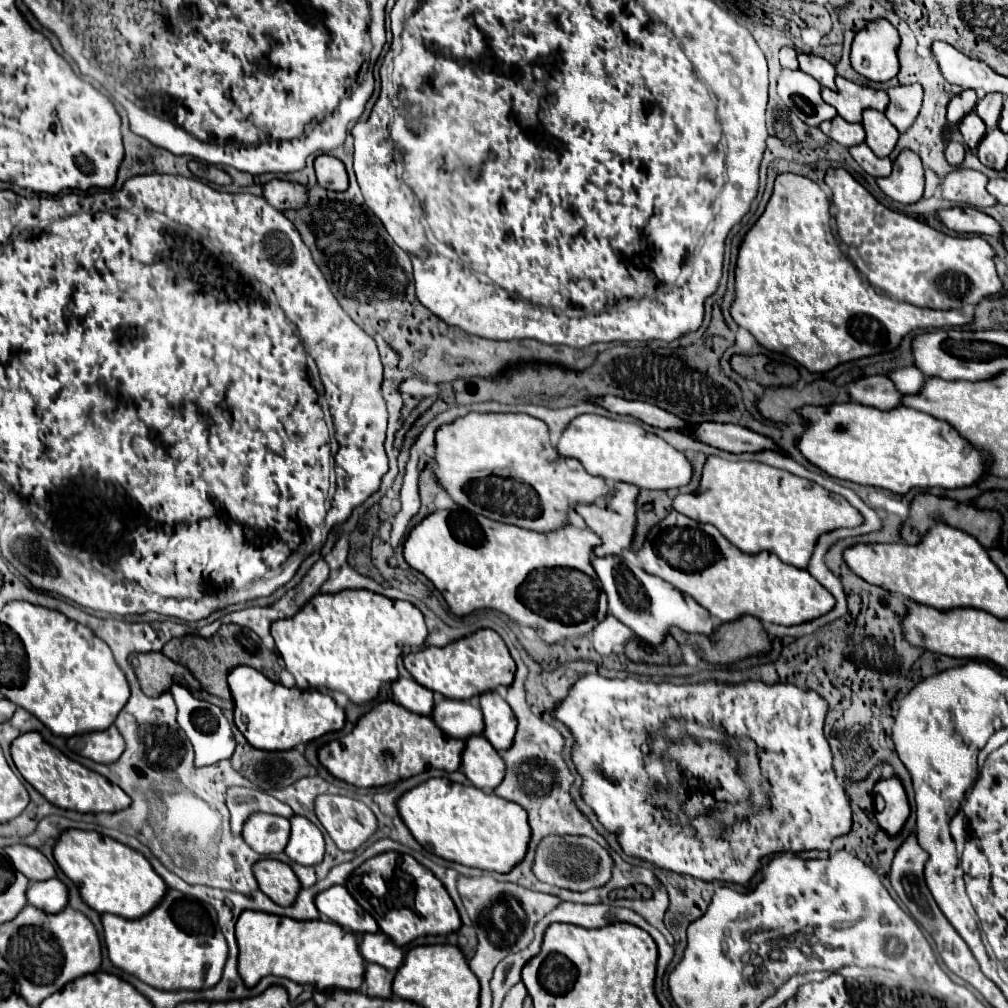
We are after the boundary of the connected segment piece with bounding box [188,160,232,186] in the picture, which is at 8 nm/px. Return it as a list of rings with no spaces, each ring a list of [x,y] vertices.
[[[190,160],[190,162],[188,162],[188,168],[190,168],[190,172],[192,172],[196,178],[202,178],[202,180],[208,180],[208,182],[214,182],[214,184],[220,184],[220,186],[232,184],[230,174],[226,174],[224,170],[220,170],[220,168],[216,168],[216,166],[204,164],[204,162],[200,162],[200,160]]]

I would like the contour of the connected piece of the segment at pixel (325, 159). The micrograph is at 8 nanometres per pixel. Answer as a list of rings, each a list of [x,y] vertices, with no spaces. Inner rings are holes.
[[[320,154],[314,160],[314,168],[316,168],[316,176],[318,176],[318,184],[326,190],[336,190],[342,192],[348,188],[348,176],[346,176],[346,168],[344,164],[330,156],[330,154]]]

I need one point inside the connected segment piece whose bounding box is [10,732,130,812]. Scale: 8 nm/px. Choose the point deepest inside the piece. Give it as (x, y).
(69, 785)

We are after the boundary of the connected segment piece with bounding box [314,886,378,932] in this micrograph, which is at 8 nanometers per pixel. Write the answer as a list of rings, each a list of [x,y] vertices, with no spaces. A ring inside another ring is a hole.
[[[332,886],[320,892],[316,898],[316,908],[328,920],[352,930],[352,932],[376,932],[376,920],[358,906],[358,902],[350,896],[344,886]]]

